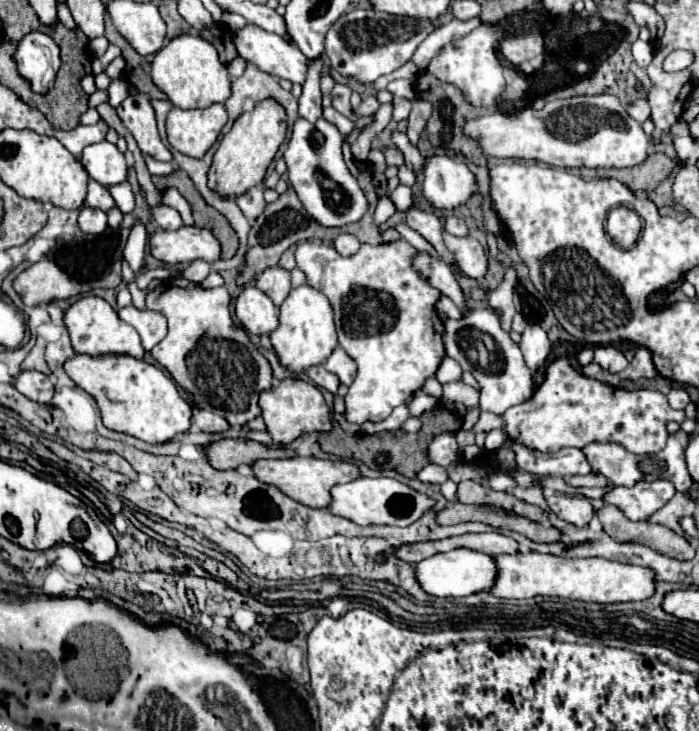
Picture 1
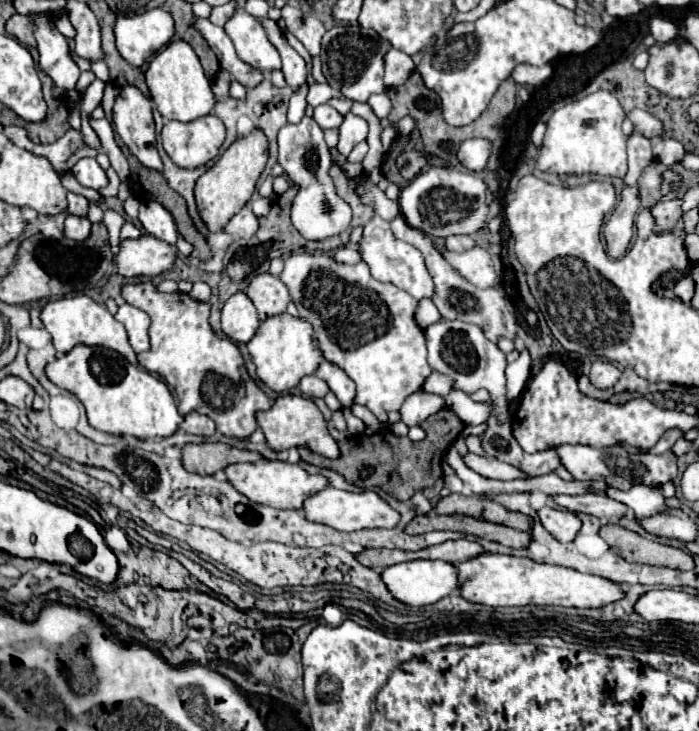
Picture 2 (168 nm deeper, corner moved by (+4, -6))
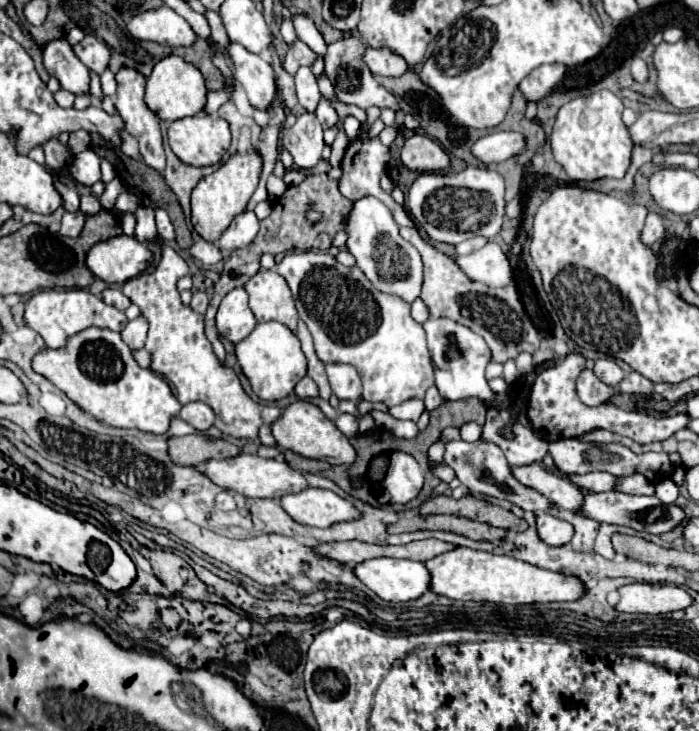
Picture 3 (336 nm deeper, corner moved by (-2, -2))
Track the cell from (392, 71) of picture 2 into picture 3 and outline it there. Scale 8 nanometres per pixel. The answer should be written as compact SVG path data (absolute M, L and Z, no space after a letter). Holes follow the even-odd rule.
M368 48L364 62L370 66L370 70L376 76L390 76L390 78L398 78L408 70L408 64L402 56L396 56L394 52L388 52L388 48Z

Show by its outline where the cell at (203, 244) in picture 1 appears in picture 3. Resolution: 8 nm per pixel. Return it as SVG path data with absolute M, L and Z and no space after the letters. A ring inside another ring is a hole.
M114 236L110 240L104 240L96 246L92 246L92 250L88 252L86 258L86 266L90 268L90 272L96 278L102 278L104 282L126 282L138 274L142 274L154 260L152 250L148 248L146 242L136 240L136 236Z

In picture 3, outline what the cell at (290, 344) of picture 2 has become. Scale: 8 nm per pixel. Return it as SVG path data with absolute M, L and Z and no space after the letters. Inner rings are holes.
M274 320L256 324L254 332L246 340L236 344L236 356L242 366L242 372L252 384L252 390L262 400L280 400L292 394L298 380L304 378L308 372L308 360L302 352L298 336L292 330L284 328L284 324Z

